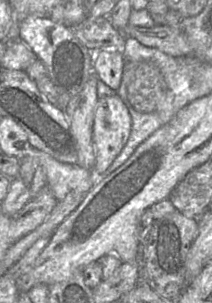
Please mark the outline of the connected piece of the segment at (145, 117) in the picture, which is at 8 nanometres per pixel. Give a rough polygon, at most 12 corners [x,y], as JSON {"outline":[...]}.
{"outline":[[123,75],[117,94],[131,116],[131,131],[107,174],[162,125],[157,113],[141,113],[128,99]]}

